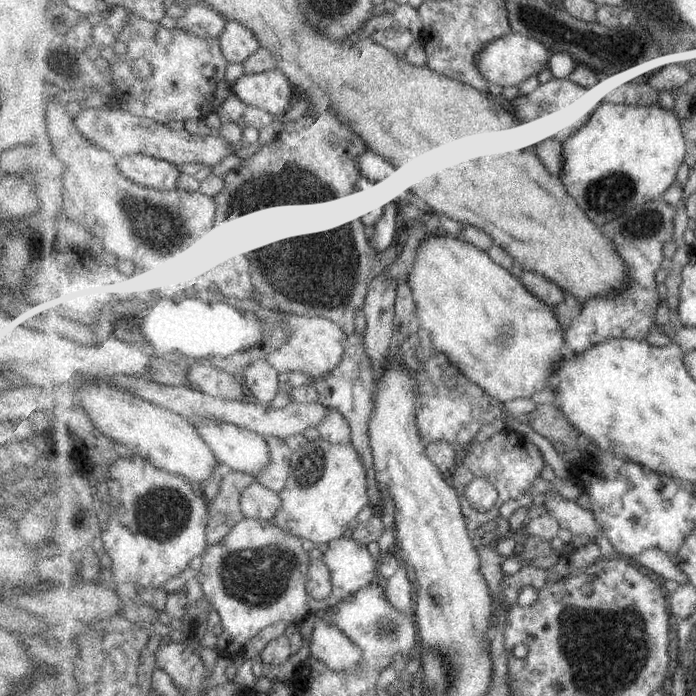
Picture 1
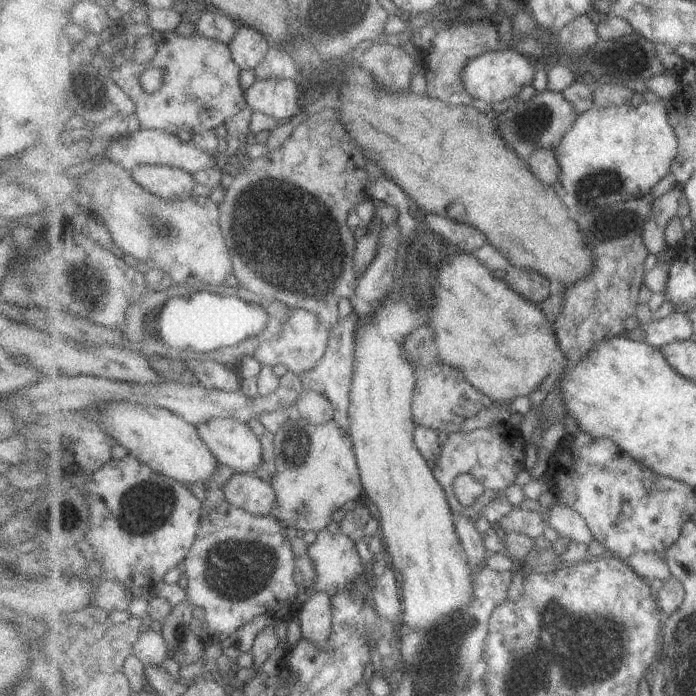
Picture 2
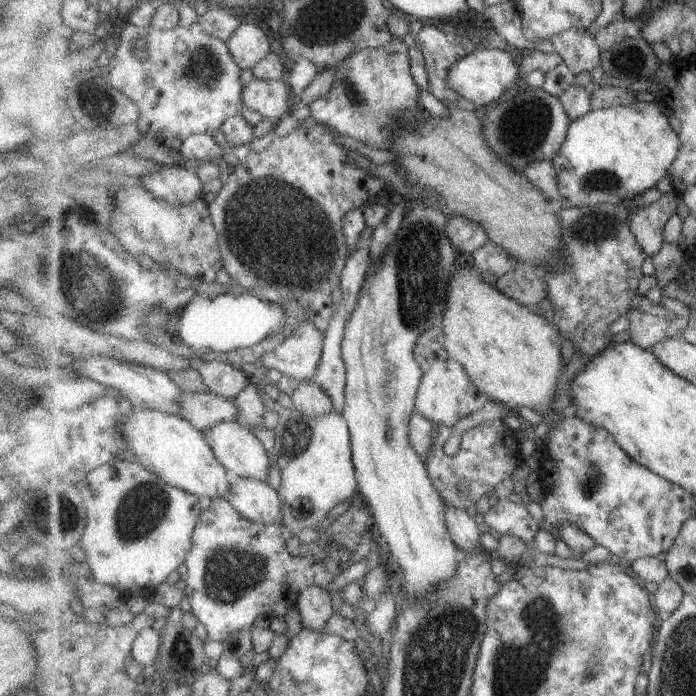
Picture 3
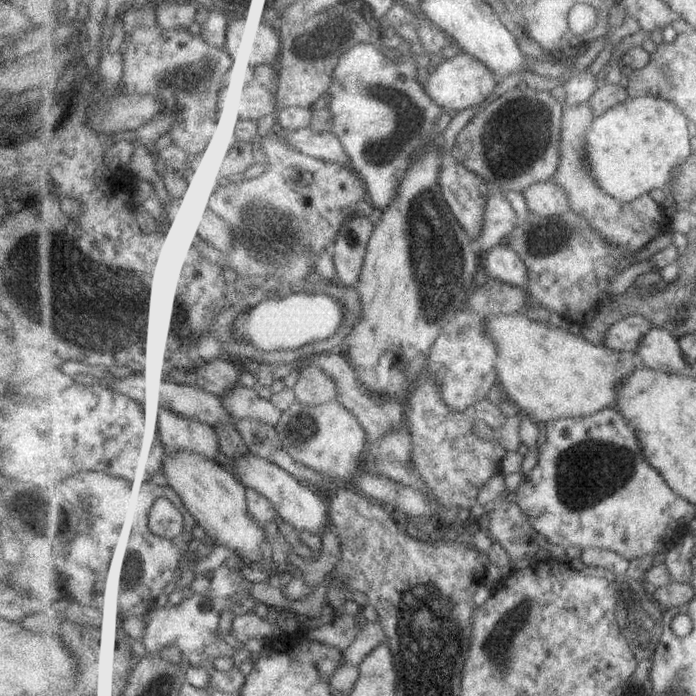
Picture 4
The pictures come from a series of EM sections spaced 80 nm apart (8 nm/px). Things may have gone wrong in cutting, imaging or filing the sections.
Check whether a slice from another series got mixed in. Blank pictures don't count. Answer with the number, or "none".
none

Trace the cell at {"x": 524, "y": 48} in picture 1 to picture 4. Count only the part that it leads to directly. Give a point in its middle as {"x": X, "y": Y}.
{"x": 462, "y": 82}

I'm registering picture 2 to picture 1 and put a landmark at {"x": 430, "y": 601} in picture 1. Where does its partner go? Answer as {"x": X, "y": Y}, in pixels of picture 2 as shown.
{"x": 420, "y": 597}

